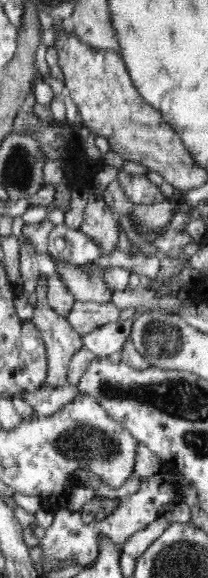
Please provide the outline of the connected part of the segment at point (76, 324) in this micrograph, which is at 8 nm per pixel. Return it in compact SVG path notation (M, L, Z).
M76 300L66 319L80 335L87 334L100 326L119 320L120 309L112 303L81 302Z

